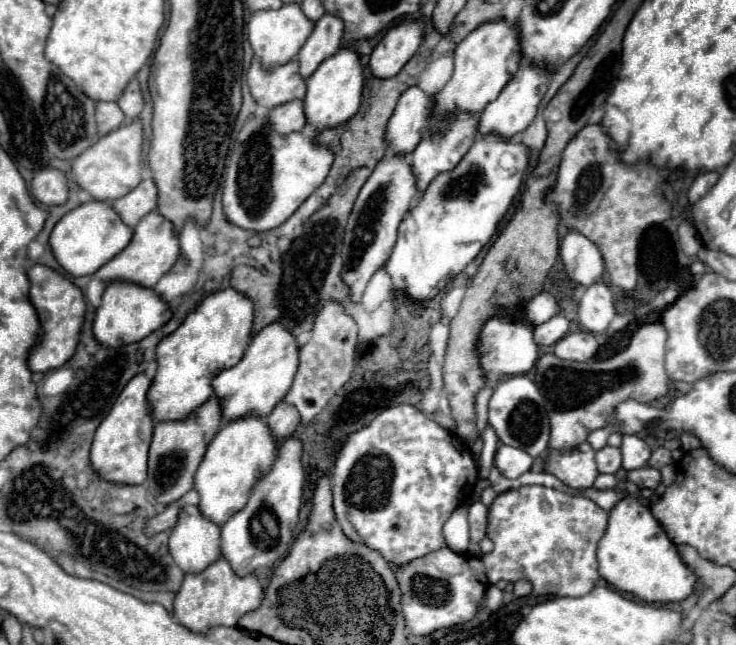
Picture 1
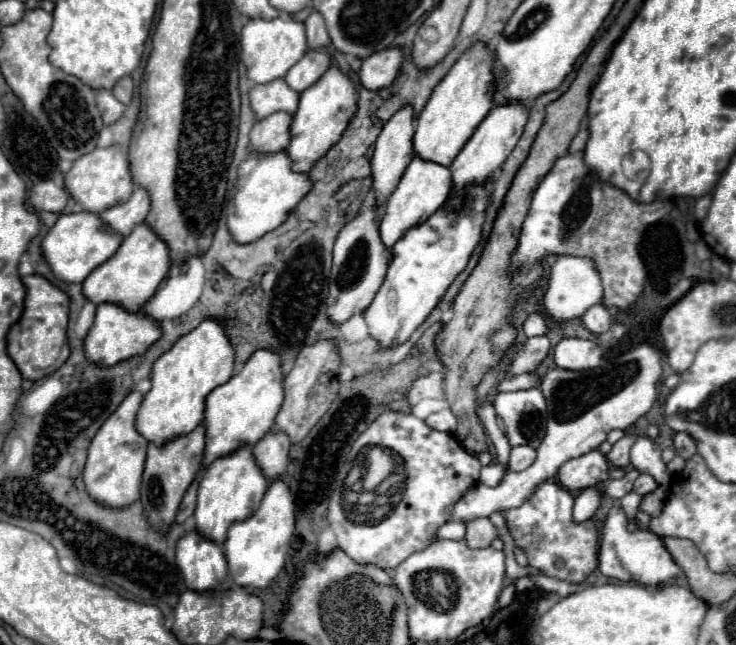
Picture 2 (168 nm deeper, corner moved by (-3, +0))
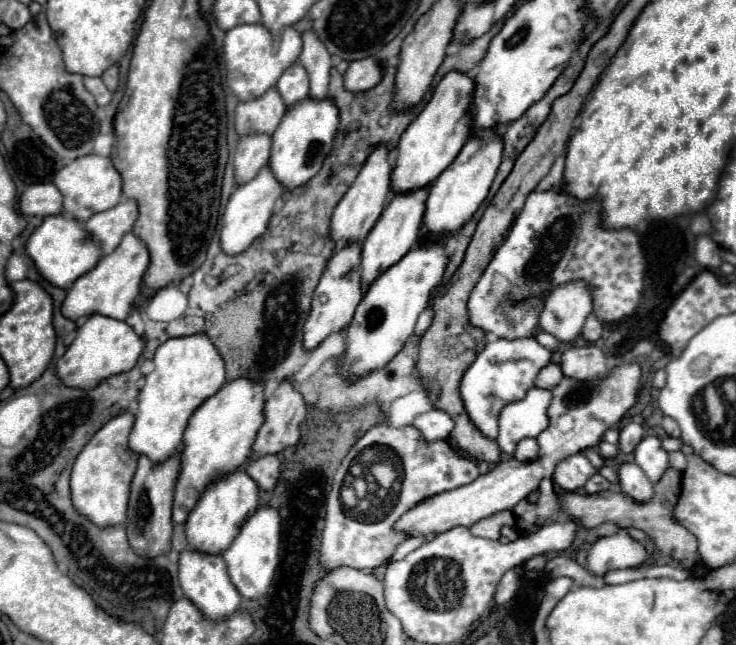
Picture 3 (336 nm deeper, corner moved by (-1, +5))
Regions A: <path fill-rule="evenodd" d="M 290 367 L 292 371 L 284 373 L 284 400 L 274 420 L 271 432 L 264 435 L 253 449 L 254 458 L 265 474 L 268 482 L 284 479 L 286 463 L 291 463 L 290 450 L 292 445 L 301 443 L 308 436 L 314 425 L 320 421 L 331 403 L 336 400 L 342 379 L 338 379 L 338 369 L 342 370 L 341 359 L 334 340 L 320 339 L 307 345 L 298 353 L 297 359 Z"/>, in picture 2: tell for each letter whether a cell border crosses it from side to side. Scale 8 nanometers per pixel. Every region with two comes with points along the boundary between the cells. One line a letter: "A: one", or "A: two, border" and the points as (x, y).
A: two, border (271, 432), (283, 432), (292, 444)

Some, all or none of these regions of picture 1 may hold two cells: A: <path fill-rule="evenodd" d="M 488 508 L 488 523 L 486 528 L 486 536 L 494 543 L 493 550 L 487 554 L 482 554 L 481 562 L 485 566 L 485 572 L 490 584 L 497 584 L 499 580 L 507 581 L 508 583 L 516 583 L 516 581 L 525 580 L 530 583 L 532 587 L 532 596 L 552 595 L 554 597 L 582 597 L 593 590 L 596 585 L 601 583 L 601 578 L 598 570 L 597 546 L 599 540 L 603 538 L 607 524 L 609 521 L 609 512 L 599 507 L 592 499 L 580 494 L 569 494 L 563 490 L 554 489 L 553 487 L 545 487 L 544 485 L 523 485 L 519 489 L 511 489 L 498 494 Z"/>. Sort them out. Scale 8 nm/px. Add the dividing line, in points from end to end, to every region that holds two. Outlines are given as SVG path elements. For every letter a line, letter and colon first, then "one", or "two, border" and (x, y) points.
A: one

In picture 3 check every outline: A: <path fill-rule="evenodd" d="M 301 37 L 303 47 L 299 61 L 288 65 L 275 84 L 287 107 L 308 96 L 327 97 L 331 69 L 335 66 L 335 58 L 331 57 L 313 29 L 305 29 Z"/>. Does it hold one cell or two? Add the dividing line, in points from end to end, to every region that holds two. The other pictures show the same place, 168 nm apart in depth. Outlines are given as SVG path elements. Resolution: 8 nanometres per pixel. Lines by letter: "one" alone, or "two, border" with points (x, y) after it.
A: two, border (299, 60), (308, 76), (310, 95)

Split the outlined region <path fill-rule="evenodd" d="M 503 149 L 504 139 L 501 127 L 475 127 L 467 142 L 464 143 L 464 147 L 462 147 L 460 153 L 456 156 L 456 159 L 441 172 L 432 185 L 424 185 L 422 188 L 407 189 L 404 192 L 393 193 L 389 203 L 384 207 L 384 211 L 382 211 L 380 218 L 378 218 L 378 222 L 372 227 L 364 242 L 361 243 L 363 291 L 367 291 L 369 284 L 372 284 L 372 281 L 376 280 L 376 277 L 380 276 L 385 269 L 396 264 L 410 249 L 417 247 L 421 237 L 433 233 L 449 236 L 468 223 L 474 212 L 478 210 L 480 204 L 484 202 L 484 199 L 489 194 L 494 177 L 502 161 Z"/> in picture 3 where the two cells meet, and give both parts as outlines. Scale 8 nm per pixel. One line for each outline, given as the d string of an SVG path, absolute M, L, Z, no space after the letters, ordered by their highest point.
M475 127L473 129L456 159L441 172L431 185L431 192L426 200L421 237L433 233L449 236L468 223L489 194L502 161L503 149L504 139L501 127Z
M431 185L422 188L407 189L404 192L393 193L389 203L372 227L364 242L362 242L361 275L363 276L363 291L367 291L376 277L385 269L396 264L410 249L417 247L421 239L421 228L426 213L426 200L428 200Z

